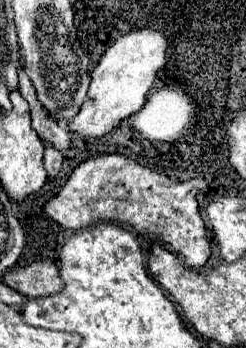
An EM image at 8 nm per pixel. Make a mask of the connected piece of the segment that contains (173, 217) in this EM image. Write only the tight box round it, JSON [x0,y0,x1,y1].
[45,154,211,268]

